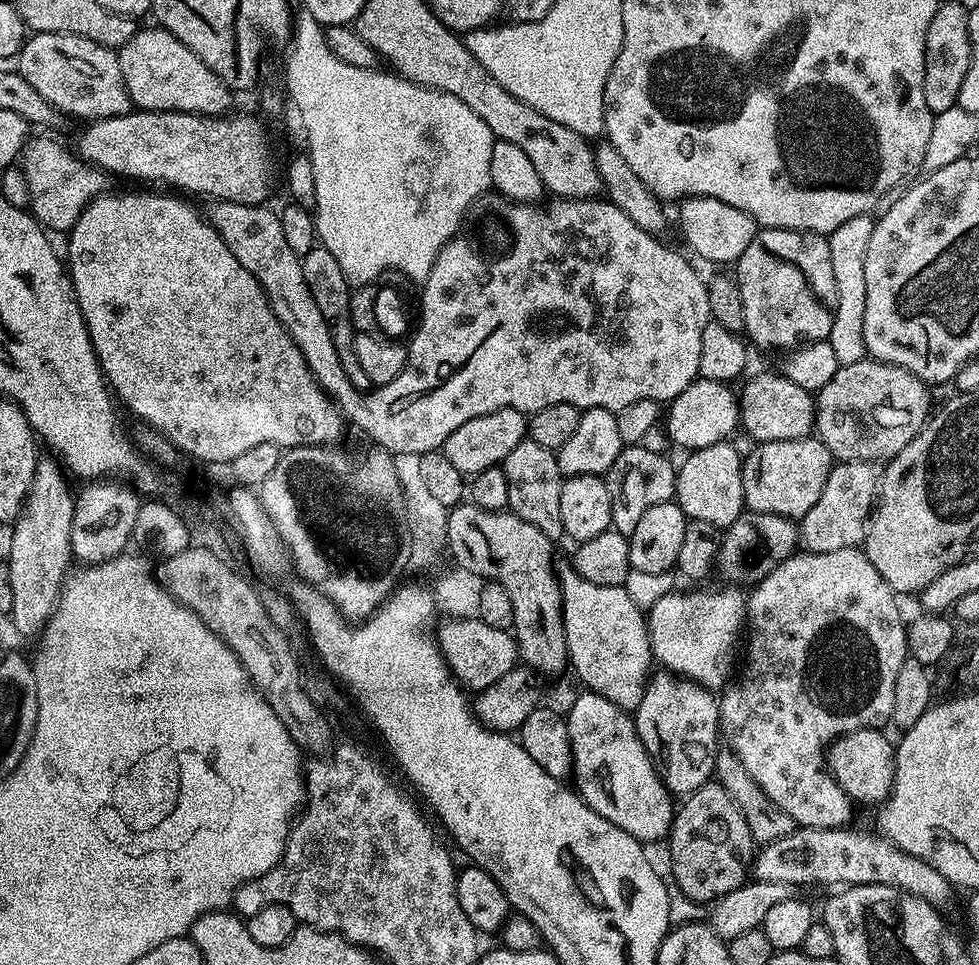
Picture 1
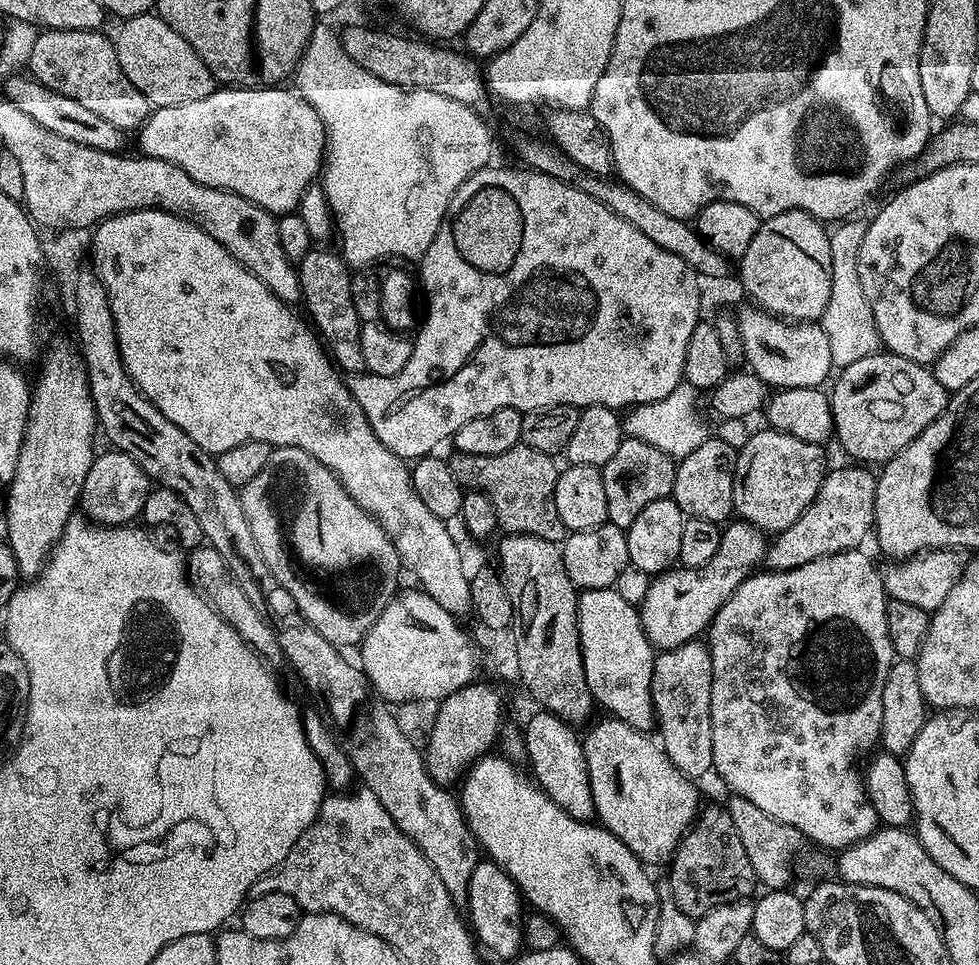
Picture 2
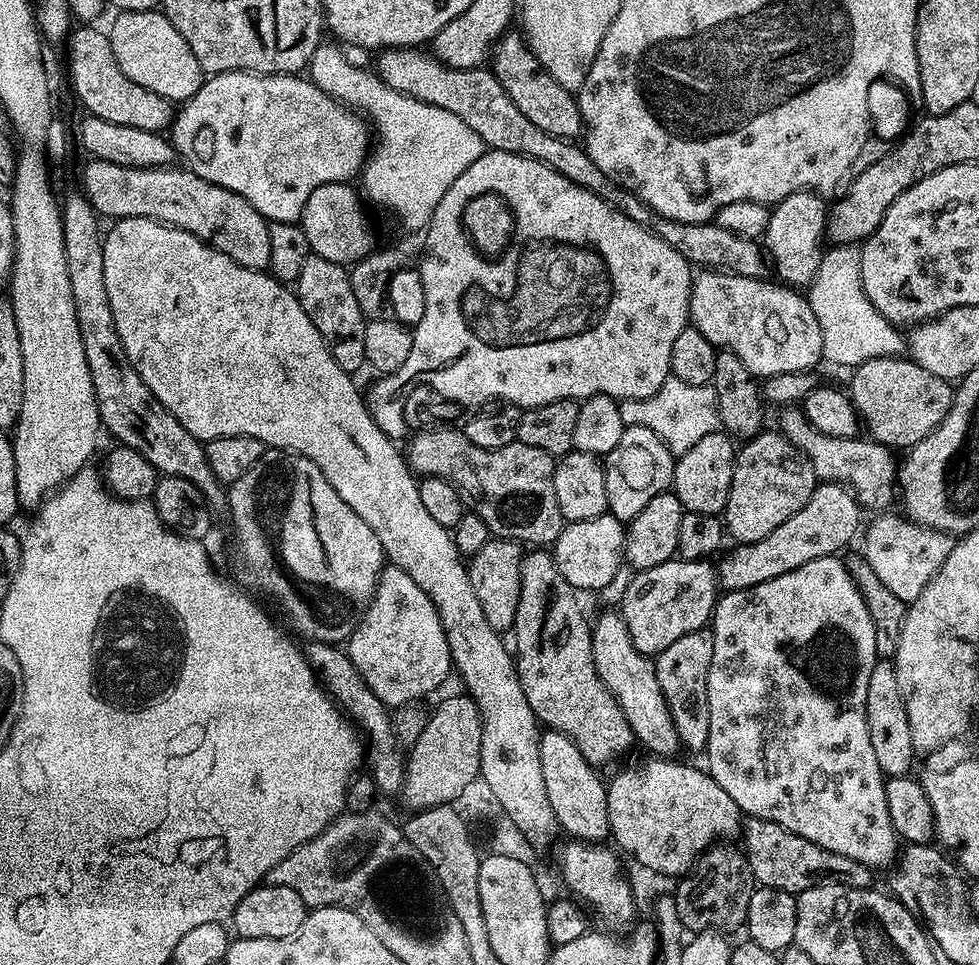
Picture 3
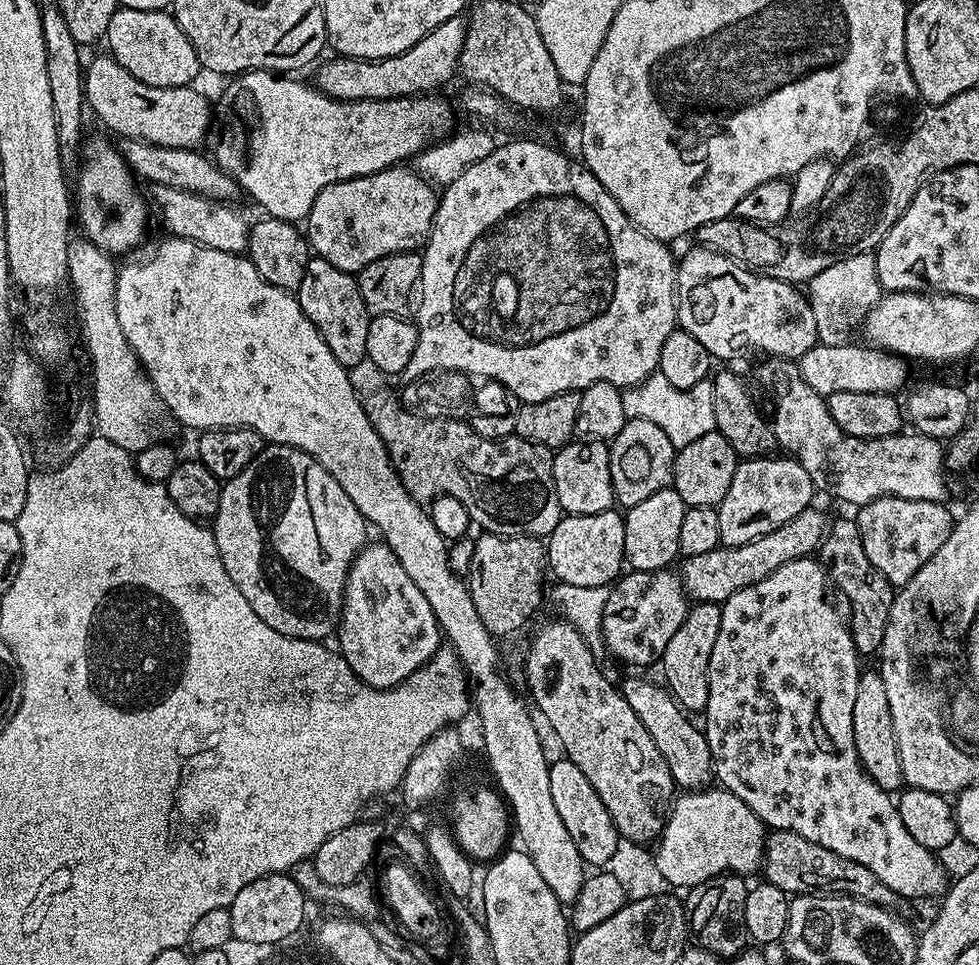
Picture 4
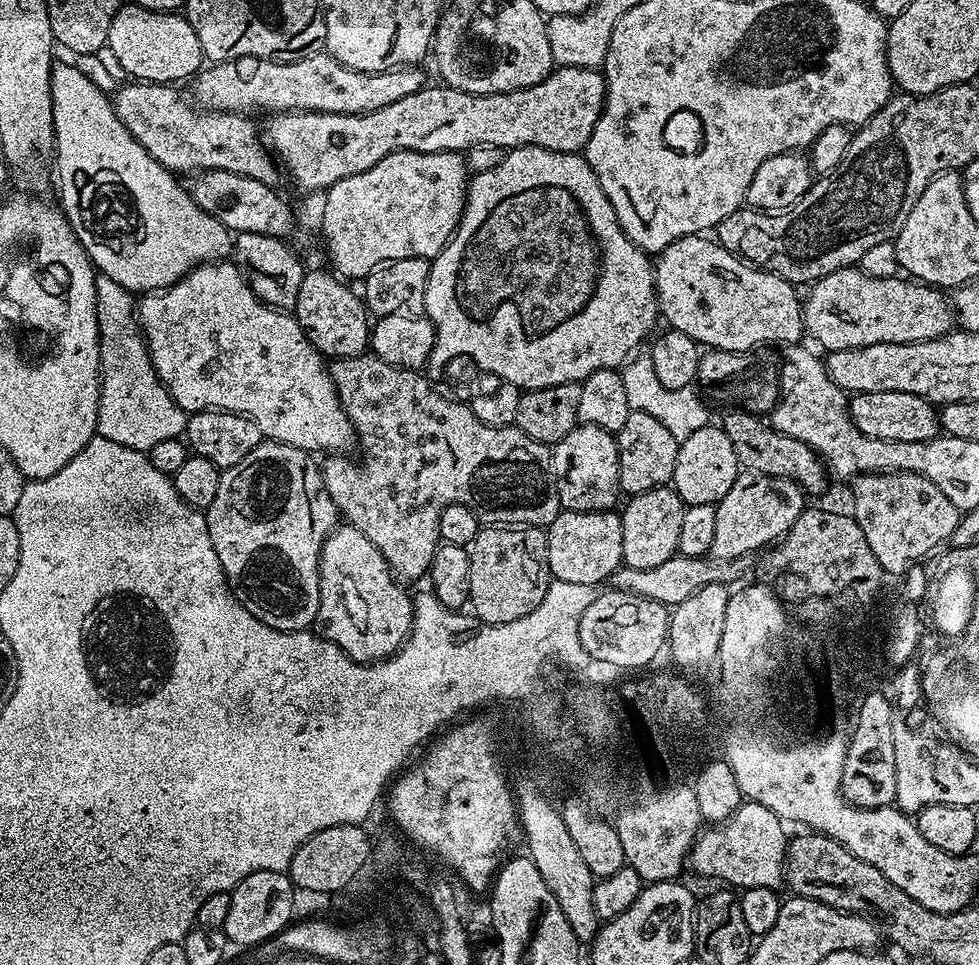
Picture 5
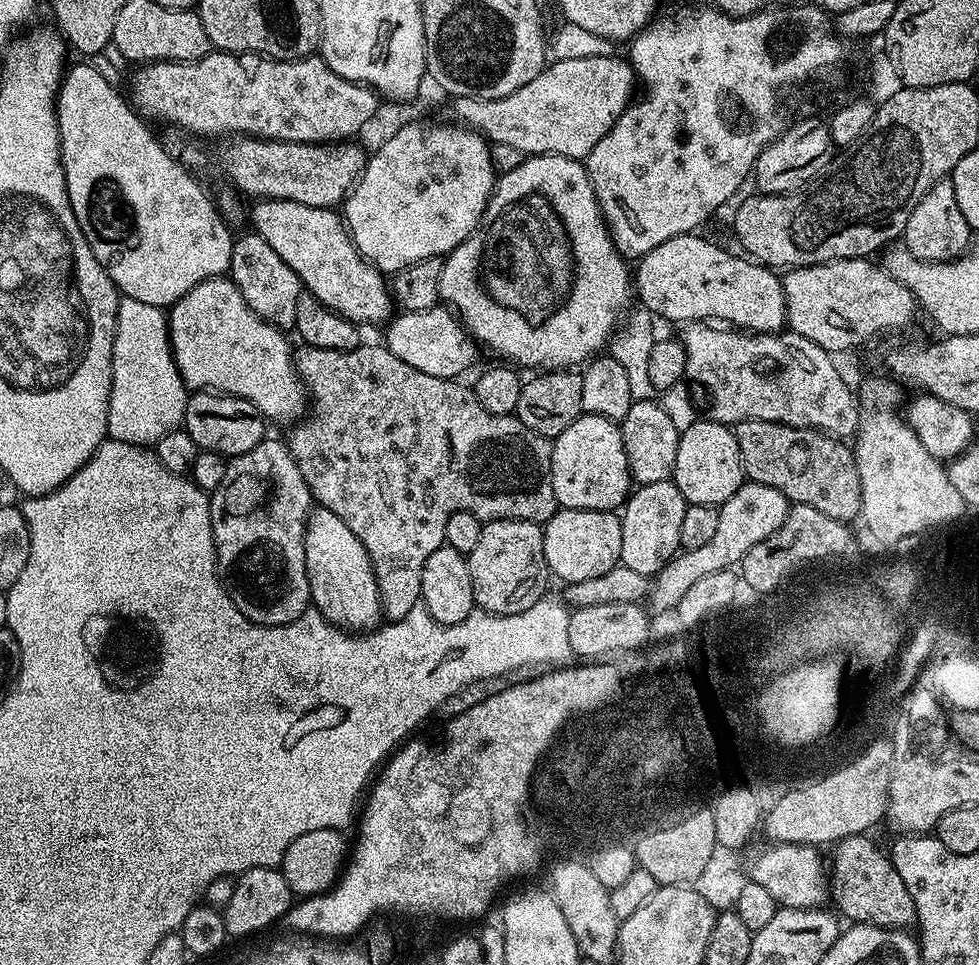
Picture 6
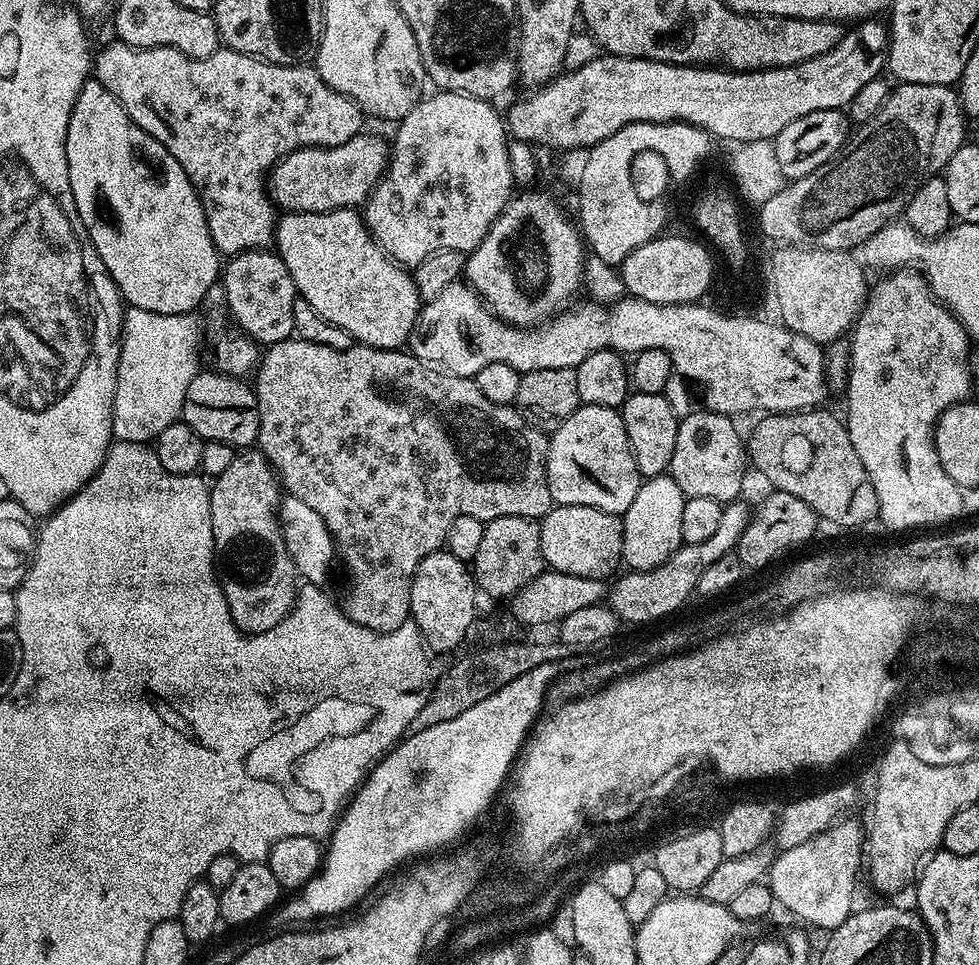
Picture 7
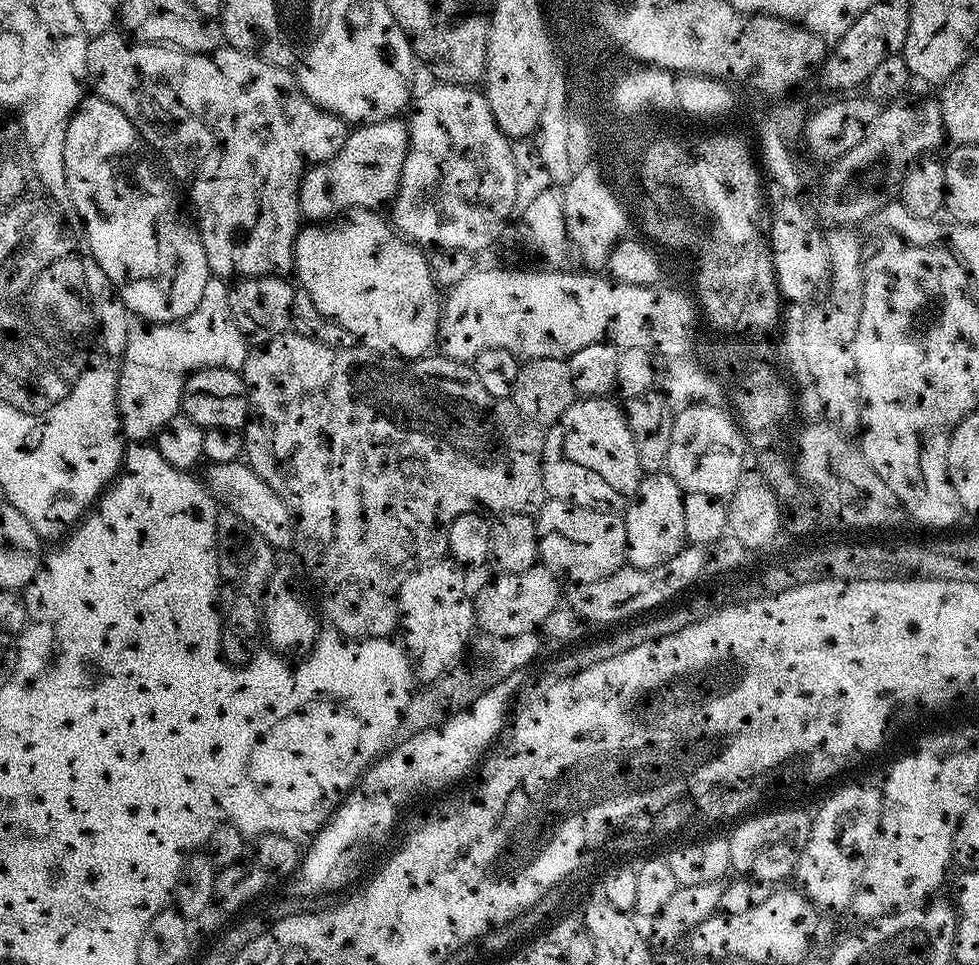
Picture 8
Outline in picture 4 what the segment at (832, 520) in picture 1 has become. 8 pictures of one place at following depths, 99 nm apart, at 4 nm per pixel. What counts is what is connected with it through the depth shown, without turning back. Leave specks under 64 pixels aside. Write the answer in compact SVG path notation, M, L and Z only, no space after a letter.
M809 506L802 510L802 514L794 514L790 522L778 526L778 530L762 534L762 538L754 538L754 542L746 542L746 546L721 546L706 554L685 556L678 568L684 591L693 601L723 605L724 601L738 594L738 590L746 590L746 586L754 586L754 582L770 578L778 566L786 566L786 562L794 562L794 558L812 556L824 543L829 527L830 520L816 506Z

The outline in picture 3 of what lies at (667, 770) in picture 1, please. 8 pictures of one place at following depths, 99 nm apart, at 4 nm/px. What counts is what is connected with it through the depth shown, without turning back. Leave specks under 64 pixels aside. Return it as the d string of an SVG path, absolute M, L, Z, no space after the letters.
M705 626L690 630L690 634L682 634L678 642L666 646L654 660L658 686L662 686L666 704L670 706L670 716L674 718L680 743L692 752L703 753L710 738L710 702L706 698L710 658L714 658L714 634L711 627Z

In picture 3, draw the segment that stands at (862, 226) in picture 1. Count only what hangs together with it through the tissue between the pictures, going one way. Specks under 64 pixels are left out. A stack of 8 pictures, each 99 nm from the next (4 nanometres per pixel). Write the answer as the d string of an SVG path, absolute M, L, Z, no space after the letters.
M838 244L829 249L821 255L816 277L806 290L808 304L814 310L814 318L818 318L818 330L822 330L824 360L855 370L859 364L874 358L903 357L906 340L901 329L878 314L874 302L866 298L860 248L854 244Z

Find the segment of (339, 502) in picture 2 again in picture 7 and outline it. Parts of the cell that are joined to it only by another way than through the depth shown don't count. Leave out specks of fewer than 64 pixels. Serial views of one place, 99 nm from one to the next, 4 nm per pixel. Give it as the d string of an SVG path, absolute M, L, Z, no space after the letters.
M244 450L237 454L229 468L215 477L210 488L210 526L214 530L220 585L234 622L241 632L250 636L262 634L283 622L291 612L298 595L298 573L280 533L278 513L281 499L280 478L264 453L259 450Z

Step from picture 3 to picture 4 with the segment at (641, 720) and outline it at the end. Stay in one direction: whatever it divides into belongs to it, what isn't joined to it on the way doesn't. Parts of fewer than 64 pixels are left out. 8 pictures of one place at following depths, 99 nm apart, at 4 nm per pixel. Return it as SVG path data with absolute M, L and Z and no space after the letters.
M628 680L622 684L622 691L634 714L642 718L642 726L646 726L650 738L654 738L654 746L658 746L662 758L666 758L673 781L679 787L681 784L684 790L703 790L714 780L708 739L697 725L696 728L692 725L693 717L681 708L667 687L657 684L651 684L648 680Z

